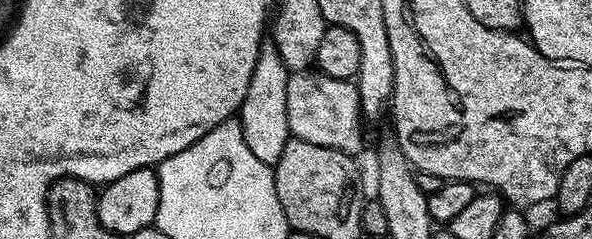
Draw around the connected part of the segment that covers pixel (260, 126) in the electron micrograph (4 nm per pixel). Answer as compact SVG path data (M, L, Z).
M268 37L261 40L258 61L251 74L250 86L238 112L243 140L254 147L260 160L274 163L281 156L284 145L291 138L289 118L286 117L286 85L289 83L288 67L278 53L277 45Z

